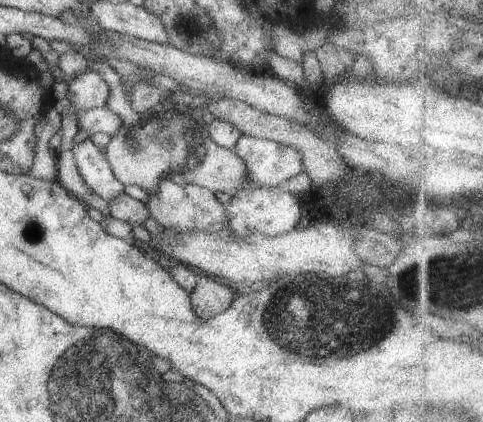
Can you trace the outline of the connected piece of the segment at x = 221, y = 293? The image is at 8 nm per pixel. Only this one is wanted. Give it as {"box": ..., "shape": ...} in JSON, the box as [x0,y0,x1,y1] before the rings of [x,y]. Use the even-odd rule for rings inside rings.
{"box":[190,274,235,320],"shape":[[[199,274],[190,301],[197,316],[207,320],[227,310],[235,300],[231,285],[219,278]]]}

